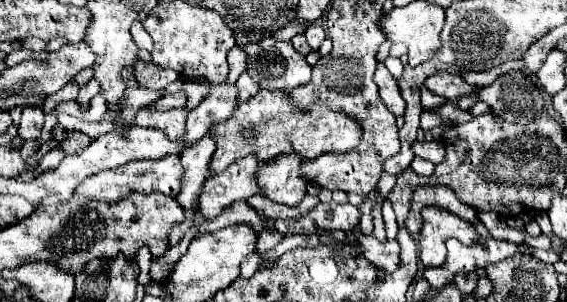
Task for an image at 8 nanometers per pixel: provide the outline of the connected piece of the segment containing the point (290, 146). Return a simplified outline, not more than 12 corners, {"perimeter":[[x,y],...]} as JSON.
{"perimeter":[[259,90],[213,124],[211,174],[243,156],[349,152],[361,126],[321,104]]}

